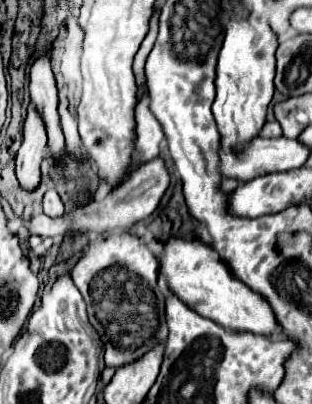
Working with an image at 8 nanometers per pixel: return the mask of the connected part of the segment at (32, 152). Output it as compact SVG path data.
M30 103L26 109L24 119L24 141L16 157L16 175L20 185L26 191L32 191L40 183L40 163L42 163L42 149L48 141L46 125L38 109Z

